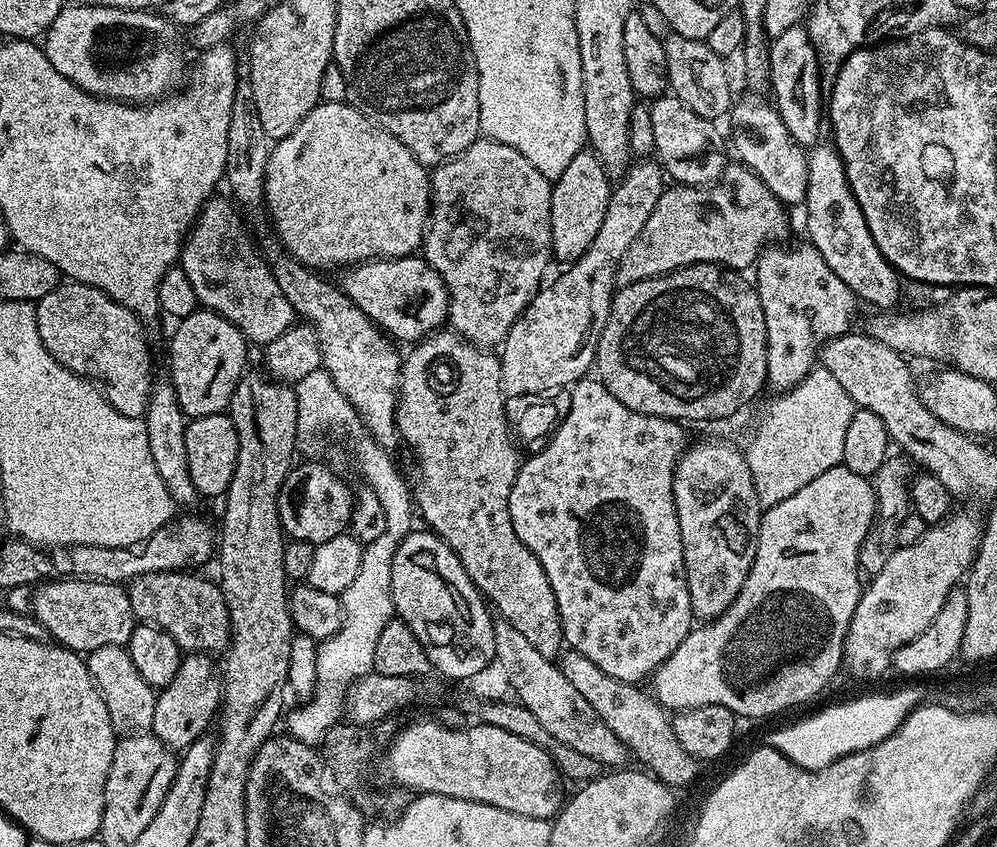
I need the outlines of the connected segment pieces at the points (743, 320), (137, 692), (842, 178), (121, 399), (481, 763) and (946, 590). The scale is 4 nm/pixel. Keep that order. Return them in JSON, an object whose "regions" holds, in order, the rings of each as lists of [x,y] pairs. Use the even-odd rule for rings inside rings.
{"regions":[[[[689,264],[686,268],[675,268],[663,276],[651,276],[648,280],[634,282],[630,286],[619,289],[613,295],[610,314],[604,323],[602,334],[596,343],[596,359],[594,372],[600,383],[622,402],[622,406],[630,406],[630,410],[638,410],[638,414],[657,416],[667,420],[724,420],[735,414],[739,408],[744,408],[768,384],[766,370],[766,346],[768,345],[768,331],[766,318],[762,314],[762,302],[758,298],[755,287],[743,280],[739,271],[722,268],[719,264]]],[[[98,646],[98,650],[87,653],[86,663],[88,665],[88,673],[92,675],[92,680],[96,684],[96,689],[102,694],[102,702],[106,702],[106,710],[110,714],[110,722],[112,728],[118,734],[144,734],[151,729],[152,723],[154,722],[154,702],[156,701],[157,689],[150,686],[150,682],[146,682],[146,678],[142,678],[142,674],[138,674],[138,666],[134,666],[134,658],[130,658],[127,647],[119,648],[118,646]]],[[[817,142],[807,149],[808,189],[802,205],[804,224],[808,227],[807,239],[826,258],[826,266],[850,286],[857,301],[873,304],[876,310],[897,307],[902,277],[891,262],[878,250],[866,226],[866,218],[848,185],[846,170],[835,144]]],[[[61,282],[55,290],[50,294],[46,294],[46,298],[35,301],[35,306],[36,317],[38,318],[38,335],[42,337],[42,346],[46,346],[46,350],[50,350],[52,357],[62,366],[66,366],[66,370],[70,370],[79,376],[84,376],[87,380],[91,380],[99,385],[105,398],[114,406],[114,410],[118,410],[127,416],[143,417],[144,412],[148,409],[148,398],[154,383],[154,375],[152,376],[152,352],[148,349],[148,336],[144,333],[144,328],[146,328],[145,321],[139,320],[133,312],[126,310],[126,306],[111,300],[102,290],[75,282]]],[[[428,718],[428,720],[418,721],[417,724],[406,725],[393,738],[392,745],[389,746],[388,753],[384,756],[384,772],[392,779],[391,783],[393,785],[405,790],[411,790],[416,794],[438,794],[439,796],[449,796],[450,798],[473,800],[474,802],[482,802],[490,806],[498,806],[498,810],[510,810],[514,814],[522,814],[526,818],[542,818],[543,820],[551,821],[566,803],[566,792],[564,796],[565,781],[562,779],[555,761],[552,760],[546,750],[542,750],[542,746],[534,746],[534,742],[526,742],[526,738],[518,738],[518,734],[510,734],[510,730],[498,730],[498,726],[490,726],[489,724],[481,724],[479,722],[469,723],[462,728],[447,728],[436,723],[435,719]]],[[[956,510],[940,523],[928,526],[918,542],[893,550],[886,566],[882,566],[882,570],[878,570],[878,574],[867,581],[860,593],[860,601],[854,610],[854,618],[850,618],[850,626],[844,639],[843,667],[849,668],[860,680],[876,680],[884,671],[889,671],[892,656],[902,646],[918,638],[918,634],[926,631],[934,618],[938,618],[938,614],[943,612],[946,598],[963,581],[968,567],[976,557],[981,531],[979,519],[976,521],[970,513]]]]}

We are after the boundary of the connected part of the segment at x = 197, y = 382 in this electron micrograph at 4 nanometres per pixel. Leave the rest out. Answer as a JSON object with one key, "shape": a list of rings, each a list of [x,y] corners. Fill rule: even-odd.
{"shape":[[[197,310],[179,321],[172,332],[172,373],[176,397],[185,417],[195,418],[224,412],[232,403],[238,382],[244,377],[250,345],[226,318],[216,312]]]}

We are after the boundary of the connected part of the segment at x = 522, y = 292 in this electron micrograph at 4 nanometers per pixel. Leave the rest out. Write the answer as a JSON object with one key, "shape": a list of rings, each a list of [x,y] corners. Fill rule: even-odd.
{"shape":[[[477,138],[462,154],[458,154],[452,160],[445,160],[444,163],[435,165],[430,179],[432,181],[432,199],[428,227],[424,230],[422,255],[430,266],[434,266],[434,270],[438,270],[442,282],[446,282],[448,287],[447,323],[450,325],[451,331],[462,339],[477,344],[480,348],[495,349],[497,346],[503,345],[510,326],[514,326],[514,322],[524,313],[526,306],[536,297],[536,293],[540,291],[546,280],[544,271],[547,270],[548,263],[553,263],[552,235],[550,234],[550,194],[553,181],[538,174],[536,167],[528,159],[522,158],[522,154],[518,154],[518,150],[514,150],[514,146],[506,146],[502,142],[487,138]]]}

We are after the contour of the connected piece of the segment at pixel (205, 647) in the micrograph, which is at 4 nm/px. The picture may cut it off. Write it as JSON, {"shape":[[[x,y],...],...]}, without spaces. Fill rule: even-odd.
{"shape":[[[195,571],[151,572],[134,578],[127,585],[132,615],[137,621],[161,628],[185,653],[223,653],[232,638],[228,607],[215,579],[195,576]]]}

